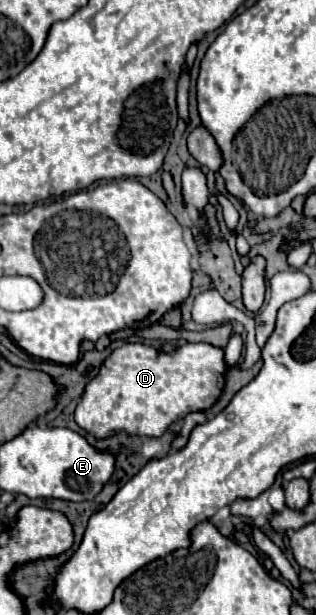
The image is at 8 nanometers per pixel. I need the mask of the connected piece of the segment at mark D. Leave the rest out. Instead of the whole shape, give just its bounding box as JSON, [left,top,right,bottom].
[75,342,225,438]

